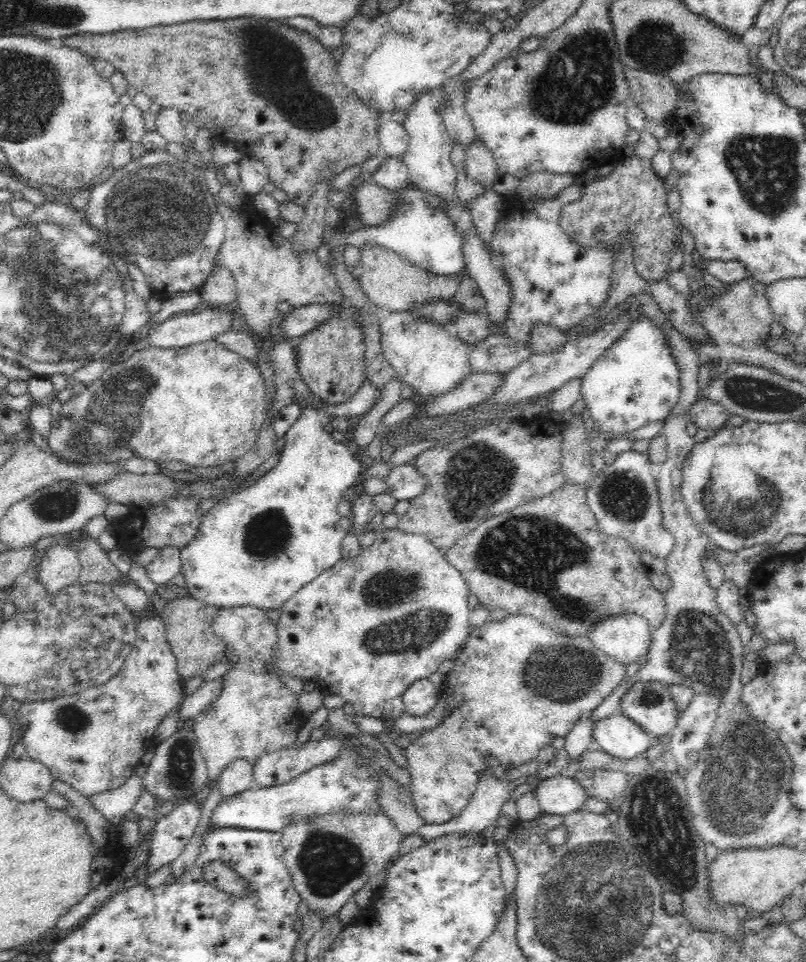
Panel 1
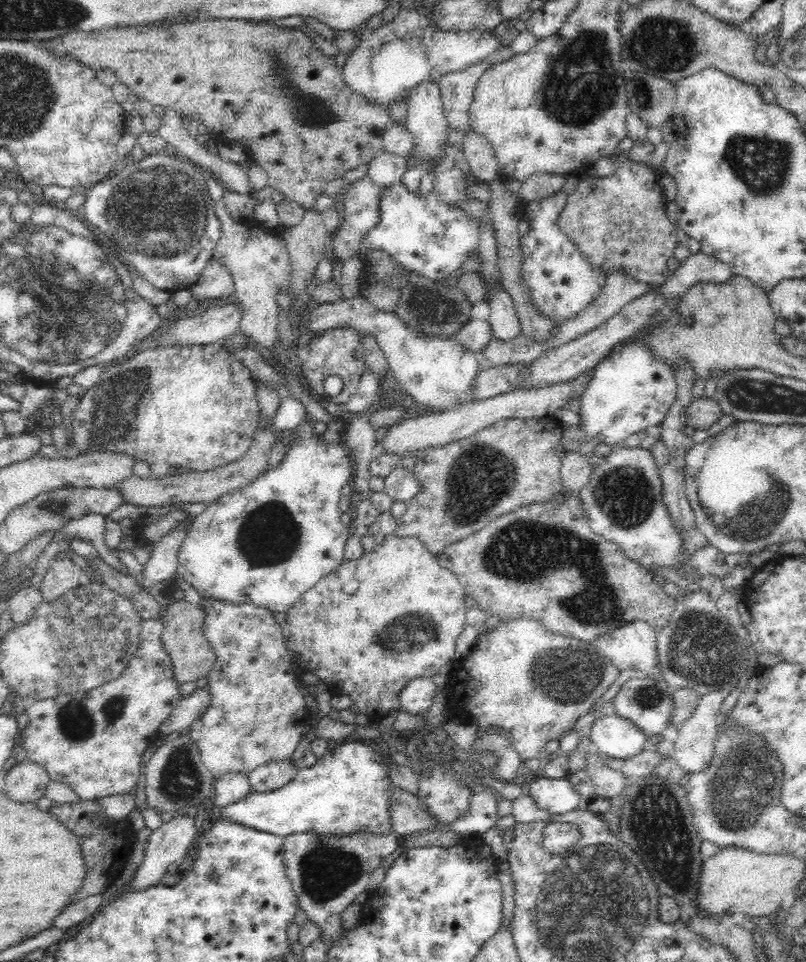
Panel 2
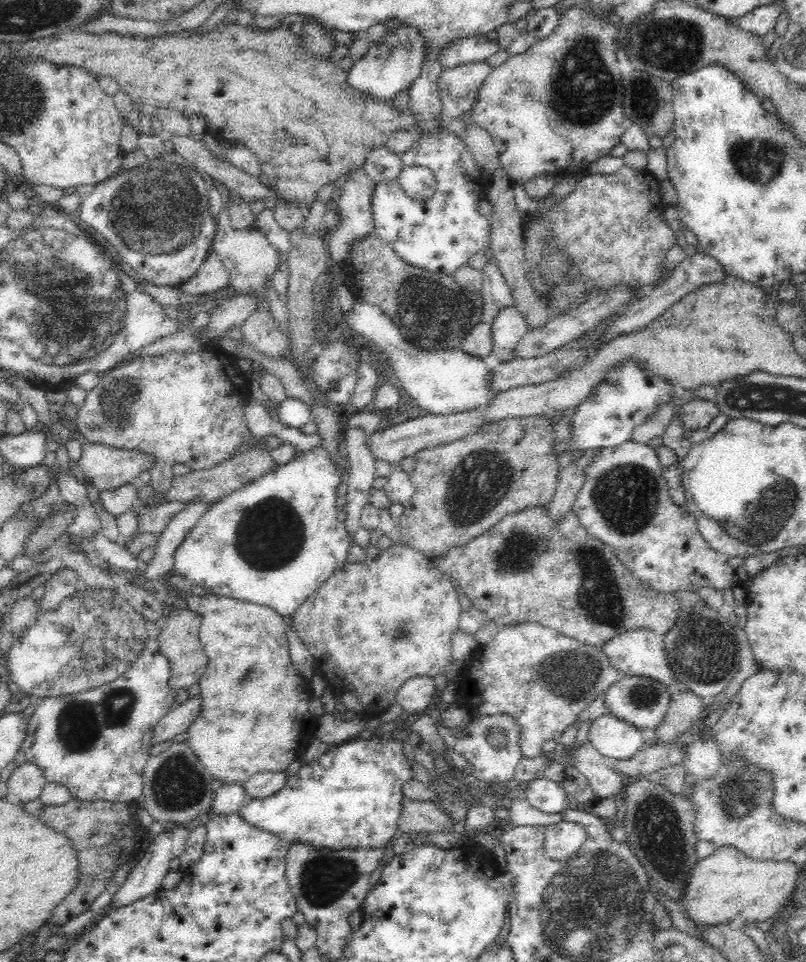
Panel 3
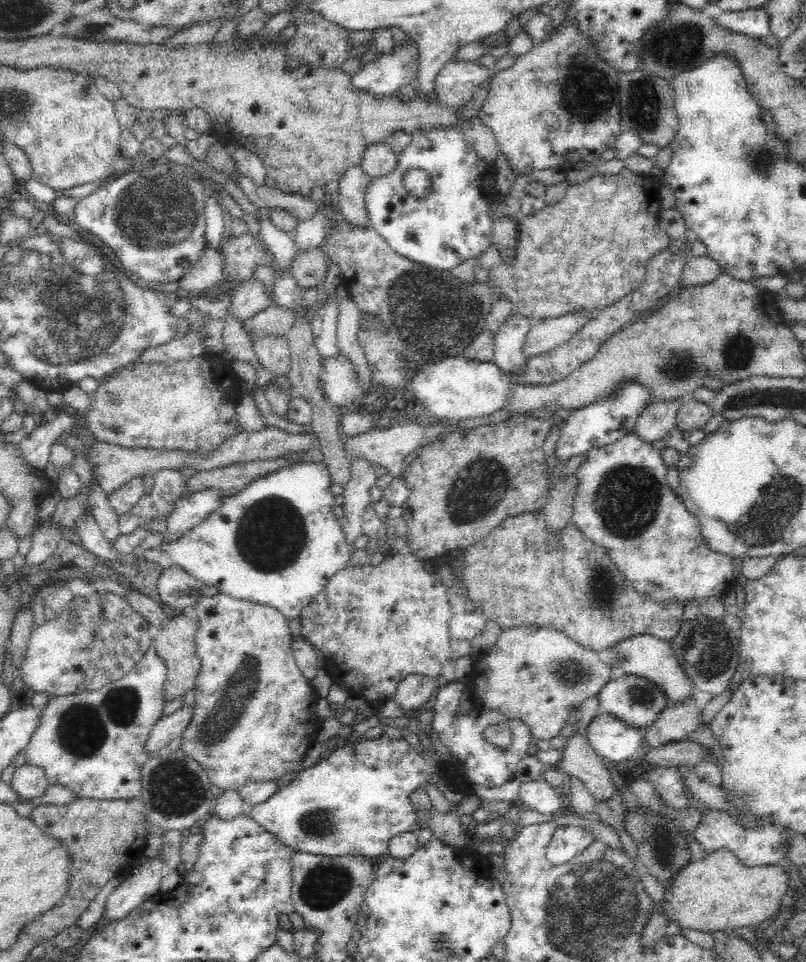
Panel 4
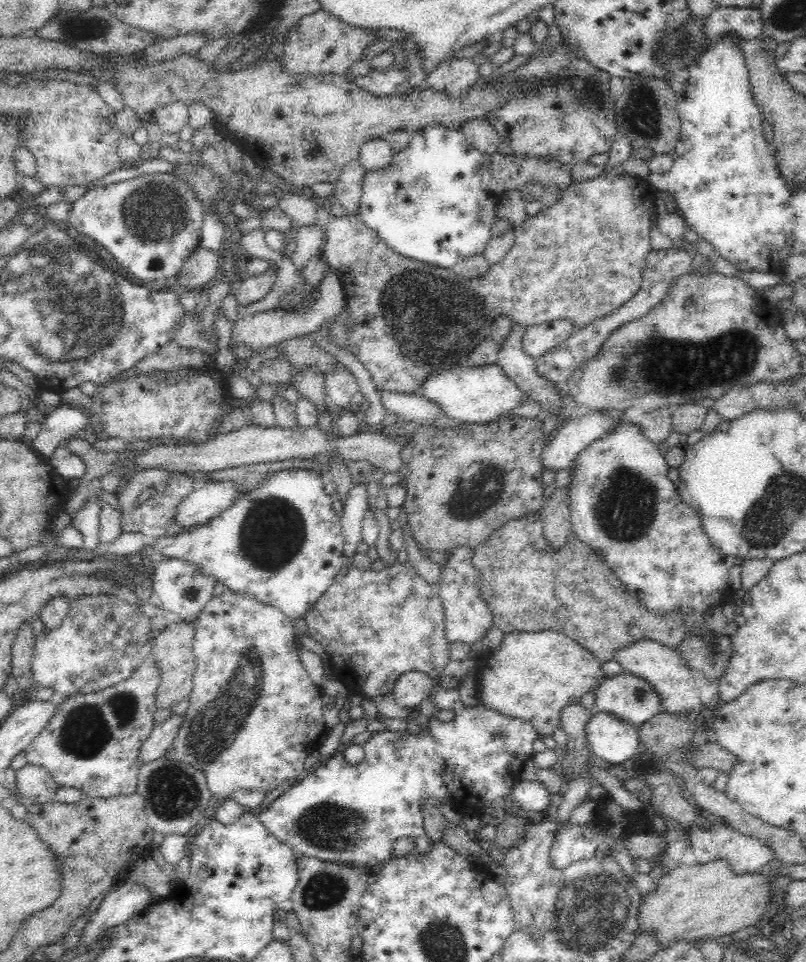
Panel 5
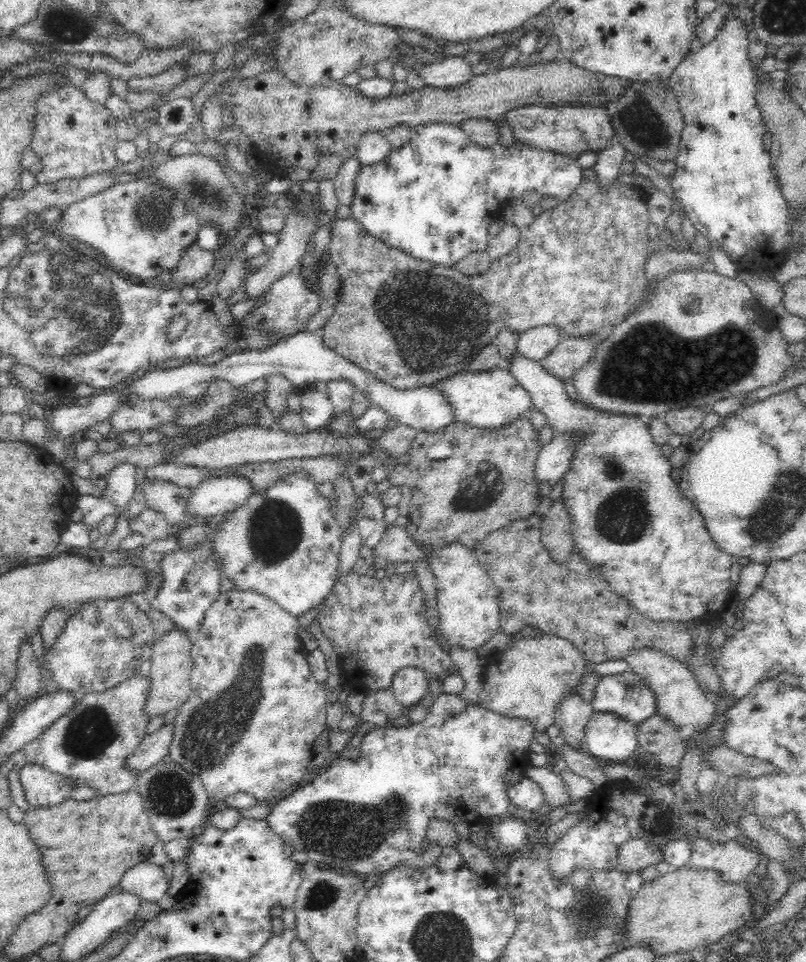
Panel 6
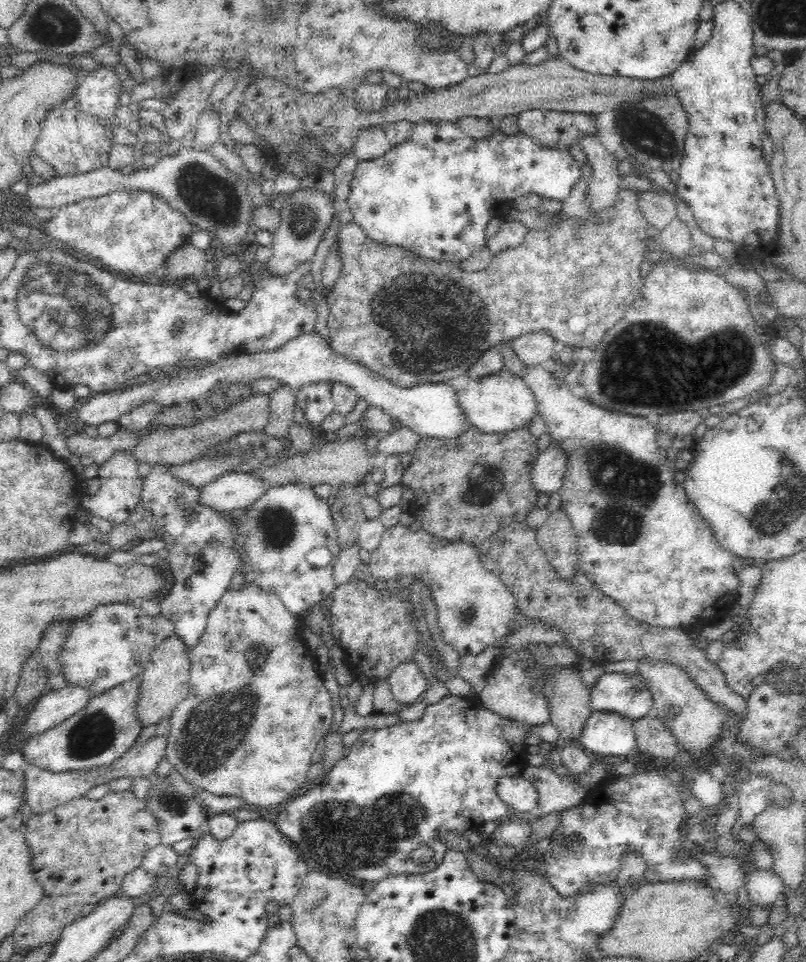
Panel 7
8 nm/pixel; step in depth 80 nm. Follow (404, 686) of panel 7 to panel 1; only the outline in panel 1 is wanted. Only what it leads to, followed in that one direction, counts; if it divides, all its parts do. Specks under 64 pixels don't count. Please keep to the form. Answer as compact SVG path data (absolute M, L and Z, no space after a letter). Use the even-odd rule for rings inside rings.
M430 678L415 680L402 692L402 702L408 715L424 716L435 710L441 691Z

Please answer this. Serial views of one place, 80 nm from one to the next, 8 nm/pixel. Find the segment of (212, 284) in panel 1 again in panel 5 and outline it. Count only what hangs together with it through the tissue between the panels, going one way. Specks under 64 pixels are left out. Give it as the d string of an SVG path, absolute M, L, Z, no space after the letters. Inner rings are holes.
M200 244L196 246L196 250L184 260L180 272L176 274L176 284L187 290L197 291L202 288L221 269L218 253Z

